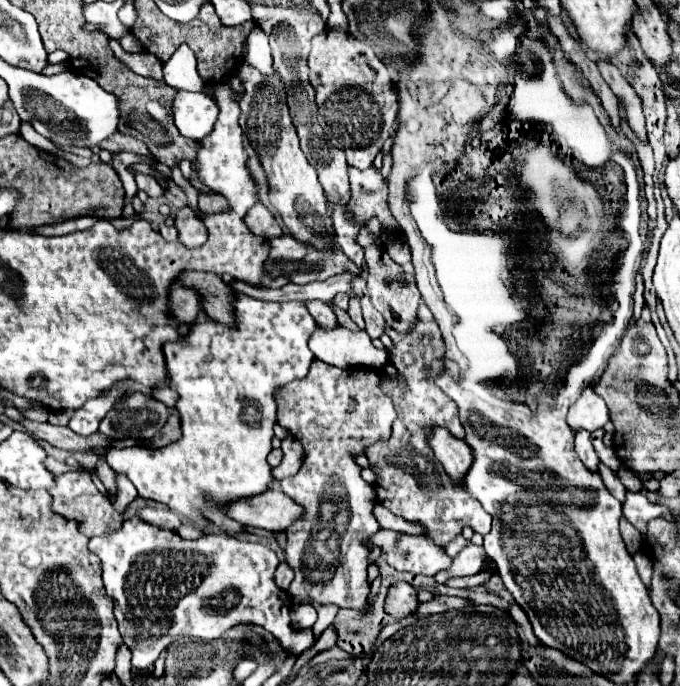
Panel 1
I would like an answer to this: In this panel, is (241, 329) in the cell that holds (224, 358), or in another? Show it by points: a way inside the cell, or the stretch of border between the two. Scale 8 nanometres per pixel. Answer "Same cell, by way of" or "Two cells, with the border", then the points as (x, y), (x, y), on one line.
Same cell, by way of (236, 349)

